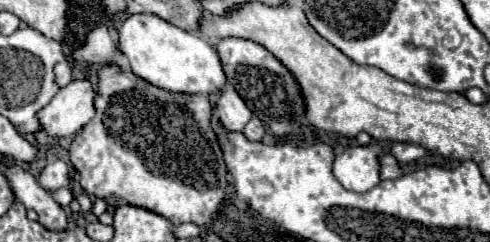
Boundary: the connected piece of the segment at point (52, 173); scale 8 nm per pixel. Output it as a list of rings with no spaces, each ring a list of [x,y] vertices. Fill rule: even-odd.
[[[54,160],[50,162],[42,172],[40,172],[40,186],[48,192],[54,192],[58,188],[64,188],[68,186],[70,178],[68,178],[68,172],[70,172],[70,166],[64,162],[64,160]]]

